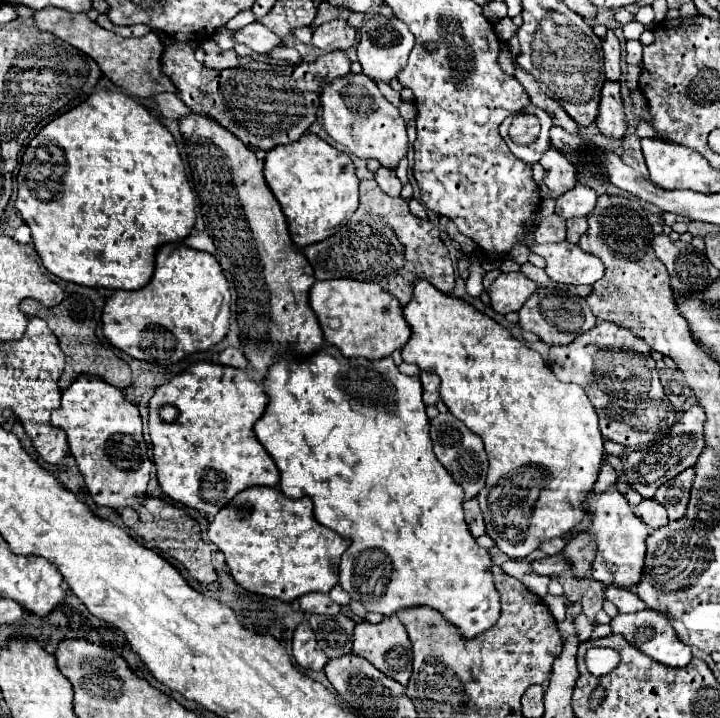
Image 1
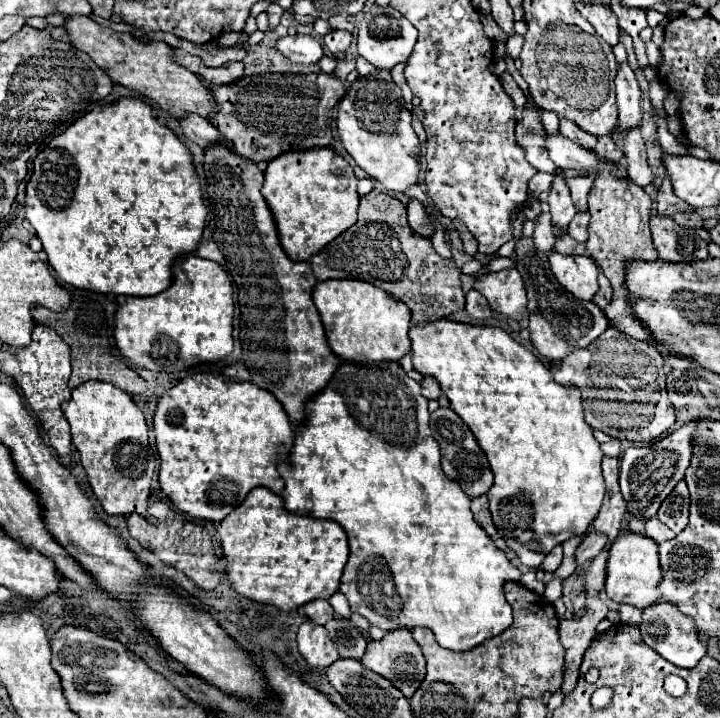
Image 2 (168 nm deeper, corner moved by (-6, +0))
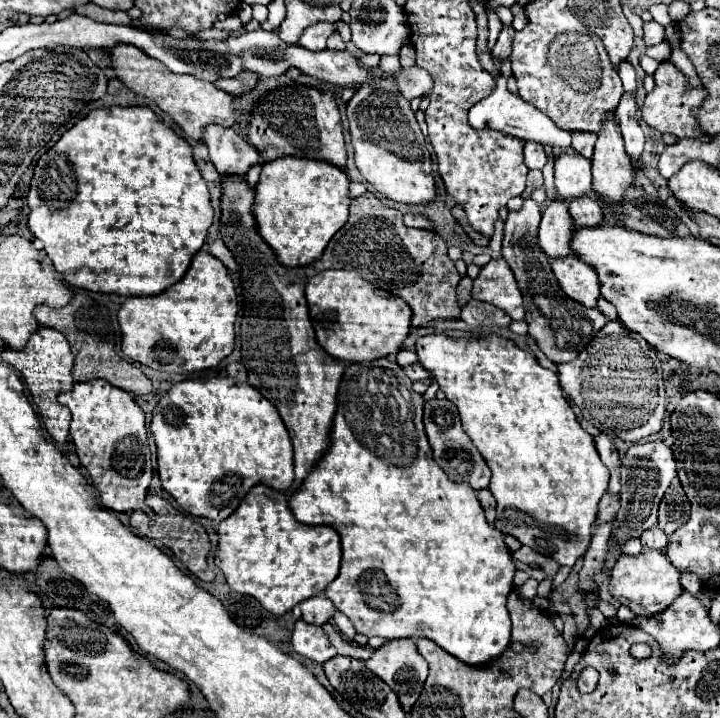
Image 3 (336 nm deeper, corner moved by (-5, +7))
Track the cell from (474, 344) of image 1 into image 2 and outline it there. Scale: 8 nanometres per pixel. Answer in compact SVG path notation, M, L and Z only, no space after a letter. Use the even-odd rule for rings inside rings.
M439 318L413 326L409 338L413 344L413 368L423 376L437 378L451 408L471 428L487 454L495 474L495 482L487 492L493 524L503 534L507 546L517 554L519 562L525 566L539 566L555 544L575 534L585 534L601 508L605 484L601 474L603 452L593 436L593 428L585 422L579 388L557 384L549 368L533 352L497 326L473 326Z

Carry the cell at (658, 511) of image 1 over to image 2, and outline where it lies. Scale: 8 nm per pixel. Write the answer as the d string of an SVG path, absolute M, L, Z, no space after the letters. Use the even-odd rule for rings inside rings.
M653 516L653 518L649 518L647 522L645 522L645 534L647 536L651 536L655 542L663 542L663 540L671 540L675 534L657 518L657 516Z

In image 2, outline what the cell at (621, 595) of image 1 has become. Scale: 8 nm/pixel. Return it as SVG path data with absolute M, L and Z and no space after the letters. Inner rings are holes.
M621 604L619 606L619 614L621 614L621 624L629 624L629 626L639 626L641 620L641 612L639 608L631 606L631 604Z

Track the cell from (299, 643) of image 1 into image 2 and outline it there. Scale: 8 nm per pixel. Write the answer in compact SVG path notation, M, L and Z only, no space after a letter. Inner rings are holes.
M305 620L299 626L297 644L301 656L313 668L327 668L339 658L335 646L331 644L331 638L327 636L327 630L319 624L313 624L311 620Z

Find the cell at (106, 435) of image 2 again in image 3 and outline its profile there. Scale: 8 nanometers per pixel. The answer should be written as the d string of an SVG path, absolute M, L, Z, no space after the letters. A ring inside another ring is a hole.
M104 379L74 383L70 393L58 397L72 413L70 437L76 445L76 453L82 465L88 469L94 487L100 493L100 501L106 509L118 513L144 511L150 517L154 511L144 503L150 479L152 463L146 439L144 413L136 405L134 397Z

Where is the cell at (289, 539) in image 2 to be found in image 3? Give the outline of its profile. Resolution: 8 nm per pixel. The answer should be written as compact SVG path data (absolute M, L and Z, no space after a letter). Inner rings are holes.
M256 485L250 489L242 505L218 525L218 549L214 563L224 573L230 589L258 599L260 605L272 615L284 615L304 599L324 593L324 587L334 581L340 565L340 541L338 533L334 533L334 529L328 525L310 527L296 521L290 507L286 505L284 493L278 493L266 485Z

